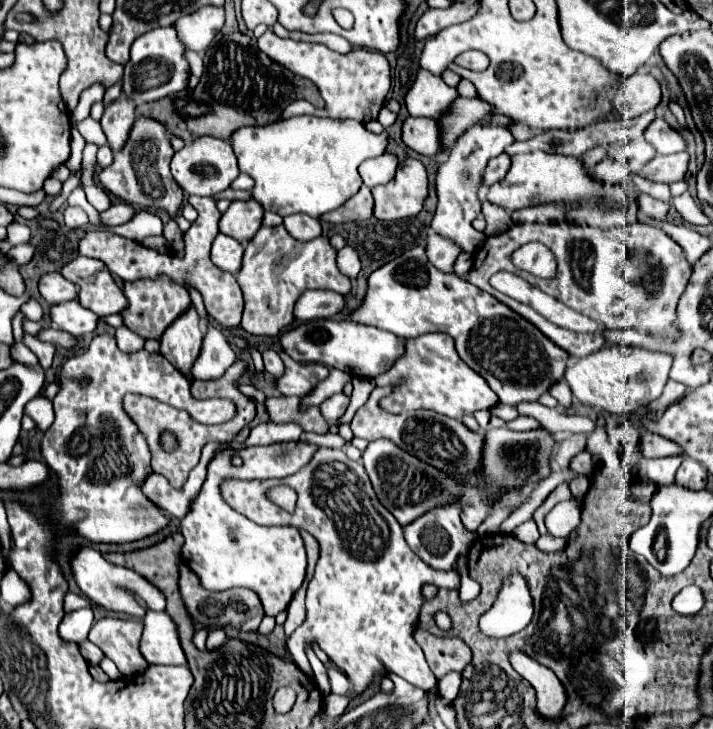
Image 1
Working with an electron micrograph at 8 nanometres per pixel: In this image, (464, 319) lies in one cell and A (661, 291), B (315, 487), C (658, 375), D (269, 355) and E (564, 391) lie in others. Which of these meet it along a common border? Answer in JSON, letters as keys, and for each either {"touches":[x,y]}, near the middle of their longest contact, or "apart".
{"A":{"touches":[521,316]},"B":"apart","C":{"touches":[565,370]},"D":"apart","E":{"touches":[554,383]}}

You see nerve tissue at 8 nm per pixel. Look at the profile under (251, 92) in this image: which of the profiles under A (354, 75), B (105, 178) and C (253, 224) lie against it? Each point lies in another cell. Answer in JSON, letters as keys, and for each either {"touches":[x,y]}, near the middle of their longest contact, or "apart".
{"A":{"touches":[292,72]},"B":{"touches":[156,121]},"C":"apart"}

